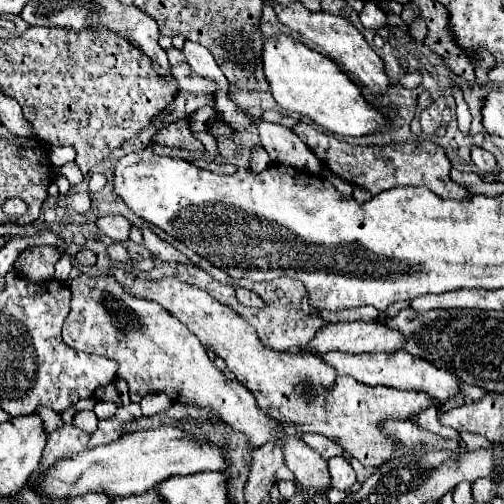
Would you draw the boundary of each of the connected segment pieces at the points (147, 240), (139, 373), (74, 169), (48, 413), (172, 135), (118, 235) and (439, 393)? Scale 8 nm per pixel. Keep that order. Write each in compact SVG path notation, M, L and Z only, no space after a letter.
M141 226L139 228L141 234L143 234L143 244L147 246L147 250L155 256L155 258L161 258L163 262L179 262L179 264L189 264L189 260L177 250L173 248L171 244L167 244L165 240L161 240L159 236L155 236L151 232L149 226Z
M79 274L71 280L69 288L73 298L71 312L61 330L63 342L77 352L99 354L115 360L119 364L119 378L129 384L131 402L139 402L147 392L167 392L175 402L209 408L229 426L247 434L255 446L269 440L281 442L285 448L285 464L295 474L295 482L303 490L331 490L329 468L319 452L309 448L303 440L287 436L277 422L271 422L271 418L259 410L251 392L243 388L243 384L225 378L207 356L203 344L157 302L125 292L113 276Z
M67 162L63 168L61 168L61 176L65 176L71 184L77 184L77 176L81 176L81 170L75 162Z
M41 408L41 410L37 412L37 416L41 416L41 420L43 420L43 424L45 424L47 432L53 432L53 430L57 430L57 428L61 428L61 426L63 426L61 416L59 416L57 412L49 410L49 408Z
M177 120L173 124L169 124L167 128L161 128L155 132L155 144L165 144L165 146L173 146L173 148L185 148L191 152L205 152L203 144L191 134L187 120Z
M109 214L109 216L99 218L95 224L97 224L97 230L101 230L111 240L119 240L119 242L129 240L131 222L125 216L113 216L113 214Z
M395 350L395 352L379 352L379 354L347 354L347 352L327 352L327 356L323 356L323 360L335 368L335 372L339 376L351 376L361 384L367 386L391 386L397 390L421 390L427 392L429 396L433 396L433 400L437 404L447 402L451 396L459 394L459 386L457 386L457 378L451 376L449 372L443 372L439 368L435 368L431 362L411 356L407 350Z

